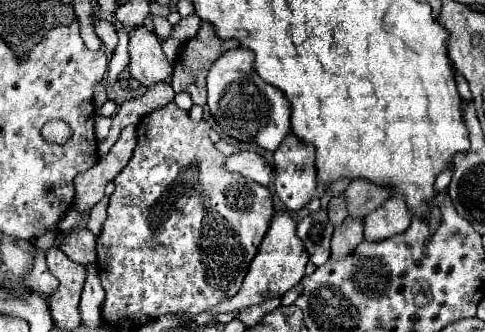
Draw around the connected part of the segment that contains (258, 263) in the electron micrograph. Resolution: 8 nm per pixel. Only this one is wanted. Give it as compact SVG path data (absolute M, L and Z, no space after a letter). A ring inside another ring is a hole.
M276 212L272 218L272 224L270 224L270 230L268 230L266 238L262 240L262 246L258 248L258 254L254 256L252 266L250 266L238 294L234 298L226 300L222 306L215 306L207 312L210 314L238 312L242 308L262 304L264 300L270 300L270 298L282 298L290 288L294 288L302 280L306 264L308 264L308 254L302 246L302 240L296 236L296 222L288 214Z

